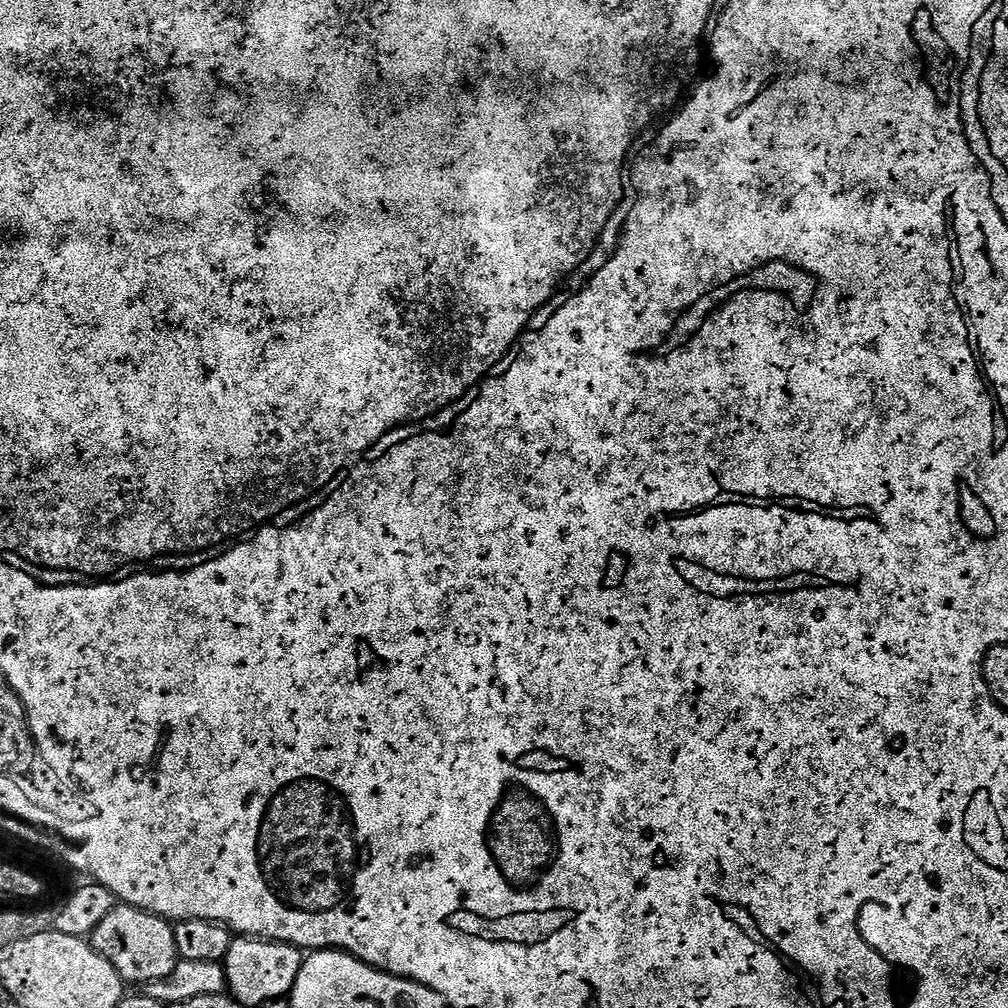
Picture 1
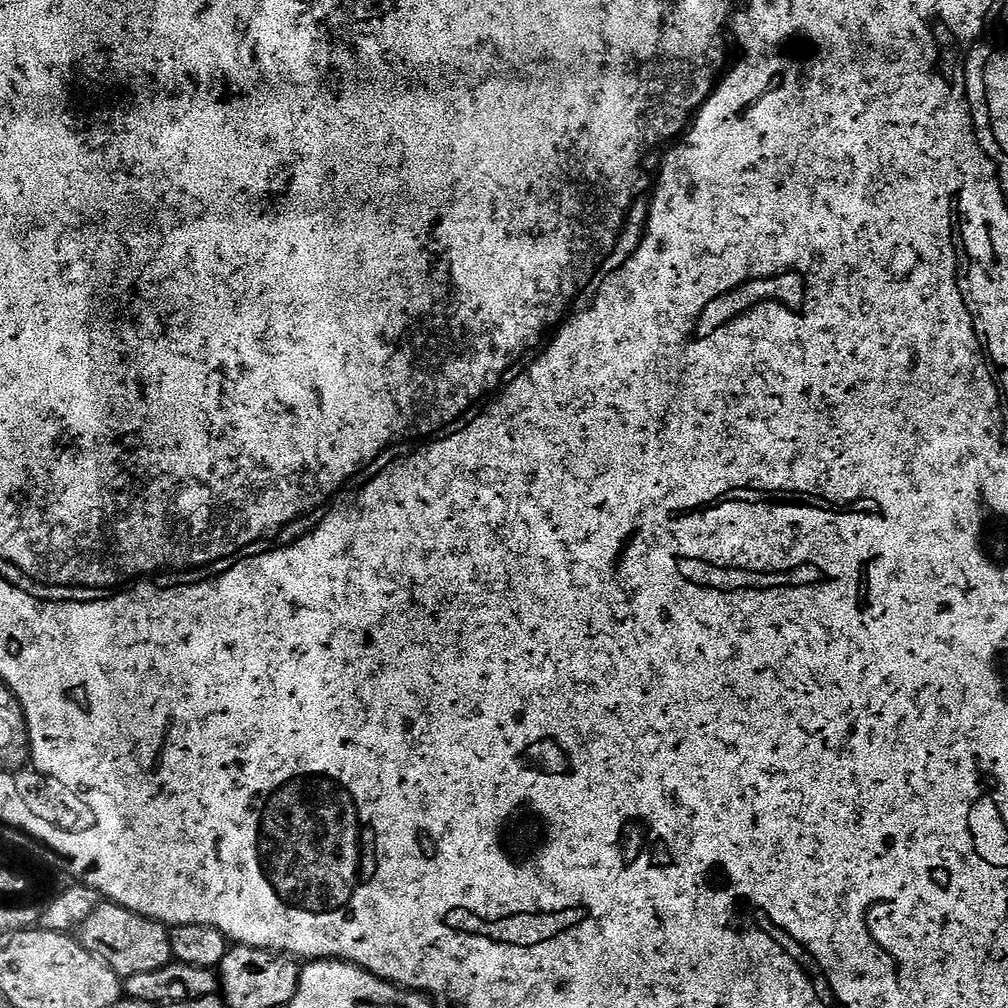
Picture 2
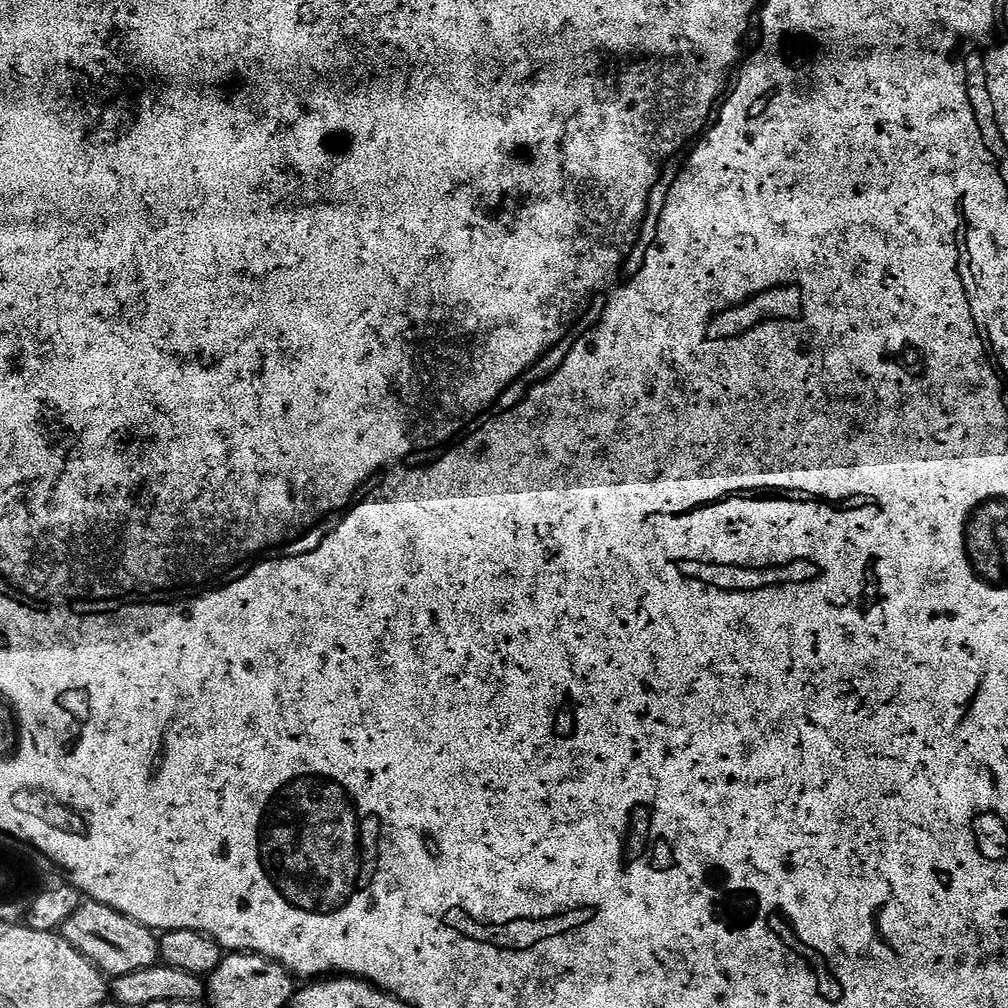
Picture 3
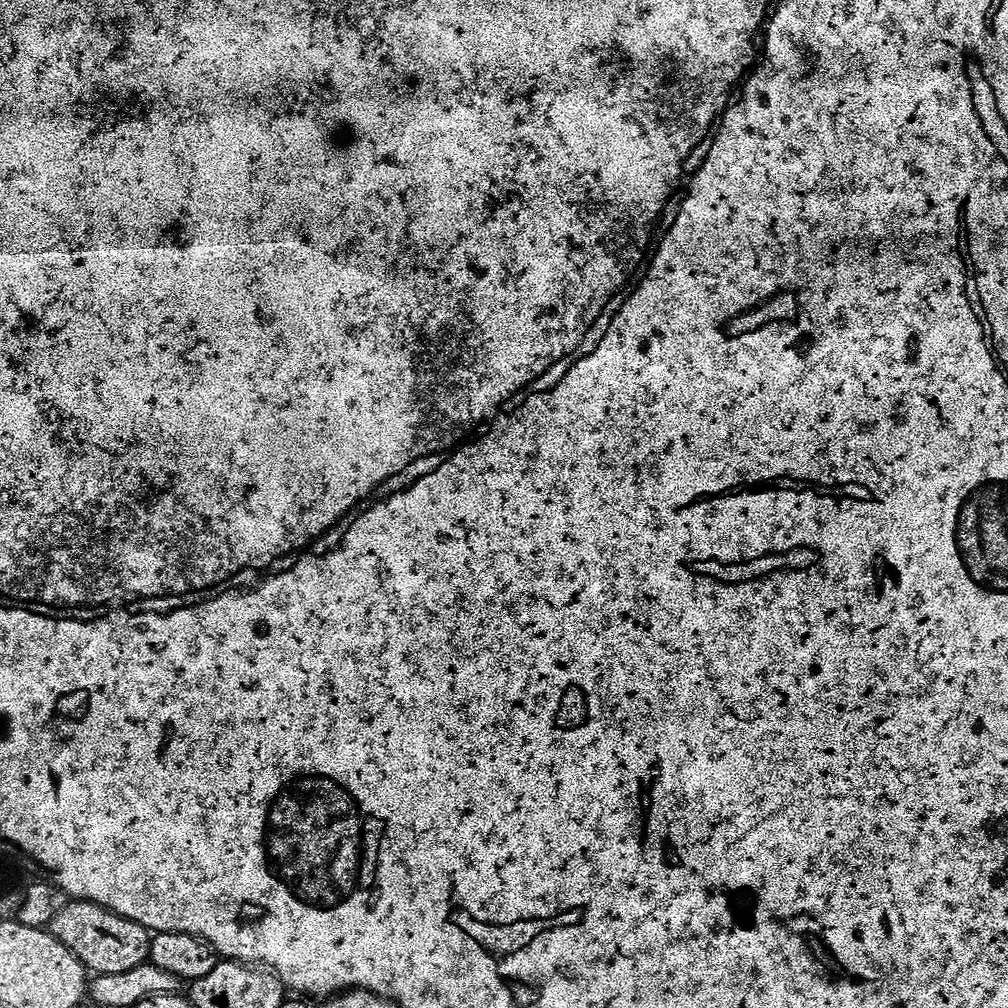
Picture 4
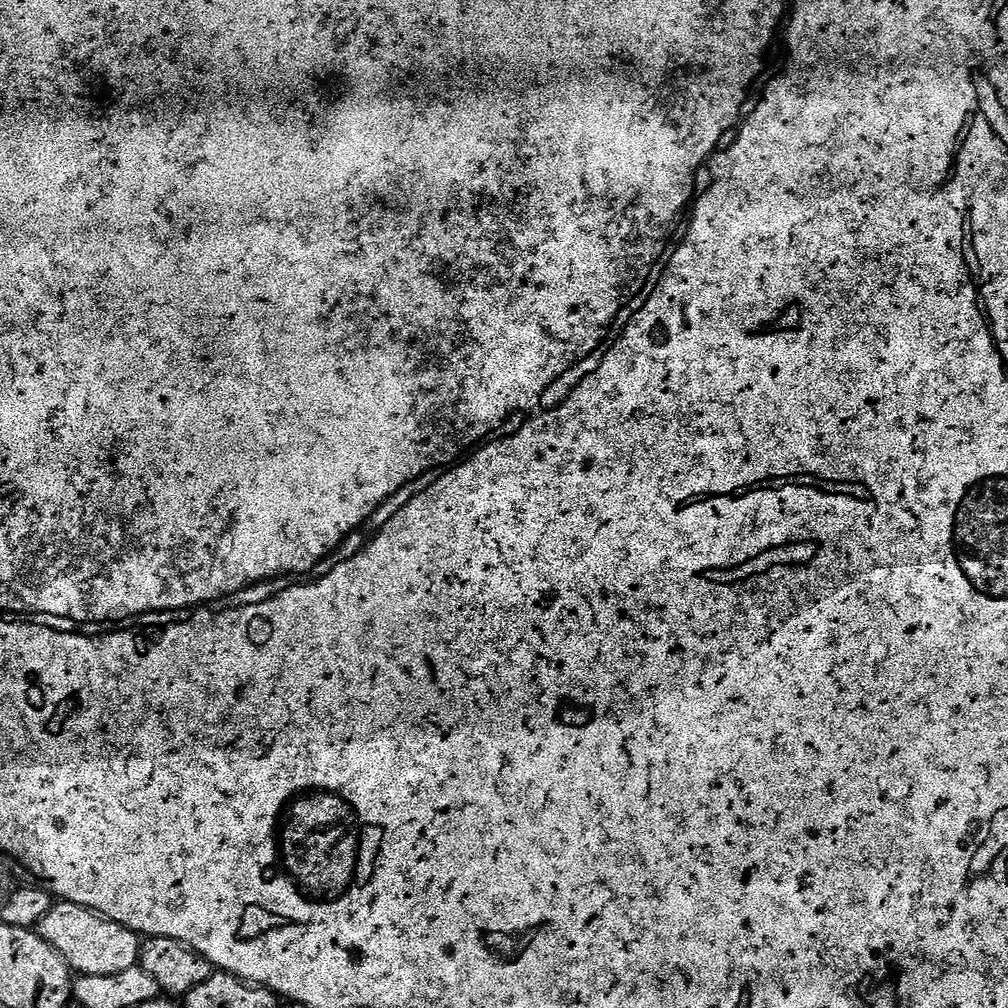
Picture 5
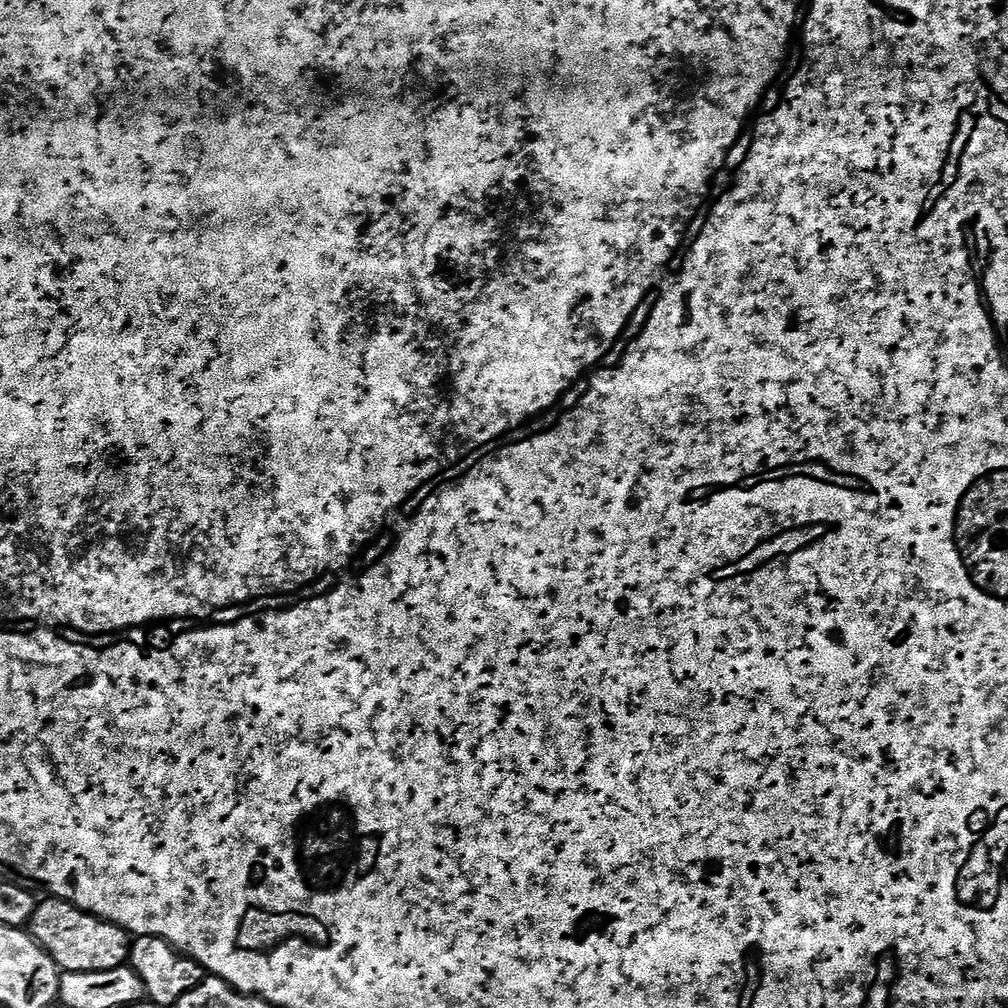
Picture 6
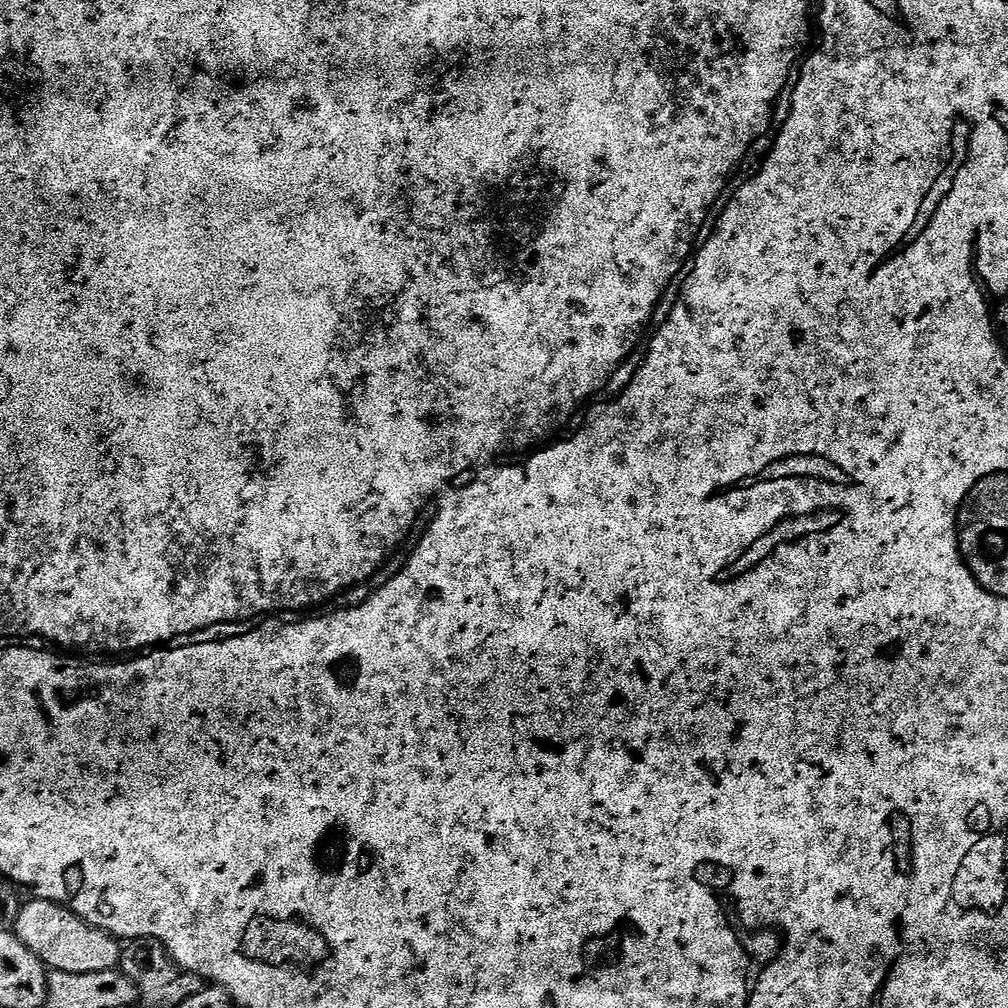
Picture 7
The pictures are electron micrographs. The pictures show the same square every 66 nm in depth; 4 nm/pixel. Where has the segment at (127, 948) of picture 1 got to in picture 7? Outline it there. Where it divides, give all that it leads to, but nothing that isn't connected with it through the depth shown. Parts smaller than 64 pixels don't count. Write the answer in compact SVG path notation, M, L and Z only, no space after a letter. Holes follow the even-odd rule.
M28 898L20 905L14 929L16 936L41 960L45 968L62 974L102 974L102 970L120 967L122 944L115 936L98 926L90 926L66 904Z

